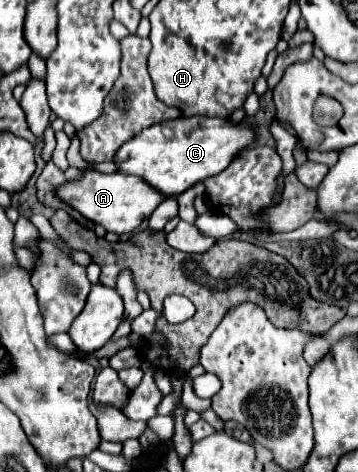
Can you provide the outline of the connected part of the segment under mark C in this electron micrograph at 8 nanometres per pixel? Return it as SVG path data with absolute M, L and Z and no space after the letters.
M190 116L154 124L132 140L124 142L114 156L118 172L140 176L152 188L160 188L164 196L178 196L190 186L224 170L230 160L254 140L252 130L242 124L230 124L224 118Z

